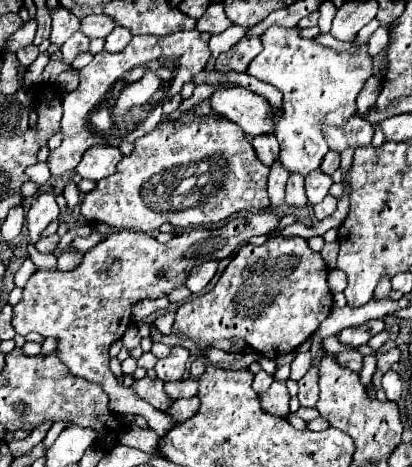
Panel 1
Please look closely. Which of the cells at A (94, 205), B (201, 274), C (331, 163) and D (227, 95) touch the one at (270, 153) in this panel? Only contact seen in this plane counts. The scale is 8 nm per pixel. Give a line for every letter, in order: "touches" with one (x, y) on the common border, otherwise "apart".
A: touches (256, 155)
B: apart
C: apart
D: touches (261, 134)

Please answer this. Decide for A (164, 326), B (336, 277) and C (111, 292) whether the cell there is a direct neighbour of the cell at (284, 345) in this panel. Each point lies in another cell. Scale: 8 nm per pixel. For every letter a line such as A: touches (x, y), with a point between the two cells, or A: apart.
A: touches (173, 322)
B: touches (328, 283)
C: touches (239, 248)

